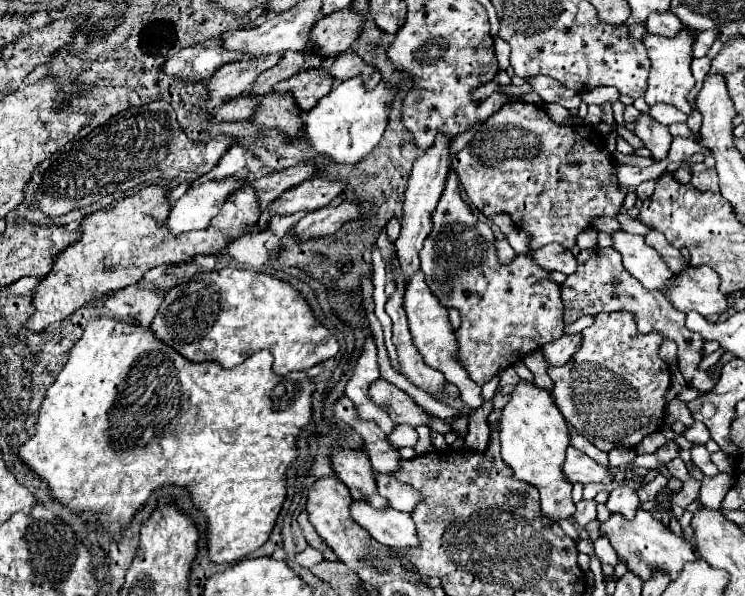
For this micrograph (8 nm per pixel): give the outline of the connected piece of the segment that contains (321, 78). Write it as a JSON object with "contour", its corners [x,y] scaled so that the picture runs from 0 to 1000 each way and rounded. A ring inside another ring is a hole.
{"contour":[[[417,116],[372,139],[369,156],[391,159],[404,186],[417,186],[420,176],[444,153],[447,139],[447,129],[436,116]]]}

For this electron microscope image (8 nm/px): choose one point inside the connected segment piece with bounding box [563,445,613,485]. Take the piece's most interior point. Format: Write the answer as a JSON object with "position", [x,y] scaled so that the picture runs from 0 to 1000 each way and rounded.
{"position":[776,784]}

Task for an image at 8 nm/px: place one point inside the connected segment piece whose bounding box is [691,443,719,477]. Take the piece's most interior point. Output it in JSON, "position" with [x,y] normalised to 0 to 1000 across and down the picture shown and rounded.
{"position":[938,763]}

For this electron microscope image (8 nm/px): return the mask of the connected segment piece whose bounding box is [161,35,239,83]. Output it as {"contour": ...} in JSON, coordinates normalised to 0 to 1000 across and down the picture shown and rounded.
{"contour":[[[302,59],[291,62],[289,69],[278,69],[278,76],[262,76],[256,82],[246,82],[235,89],[235,96],[227,96],[219,106],[219,122],[227,129],[235,129],[238,136],[275,136],[294,116],[294,109],[321,102],[321,89],[302,86],[294,69],[299,69]]]}

